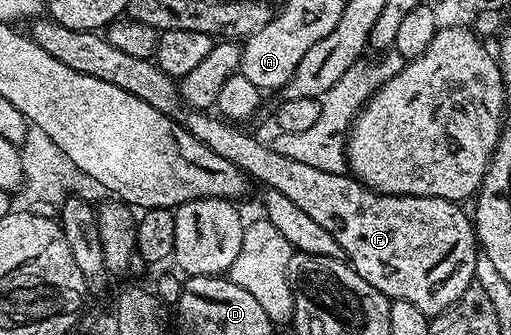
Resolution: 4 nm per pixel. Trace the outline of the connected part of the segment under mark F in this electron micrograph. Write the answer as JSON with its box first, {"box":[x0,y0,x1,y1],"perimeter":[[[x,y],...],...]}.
{"box":[31,16,479,319],"perimeter":[[[40,16],[32,22],[31,36],[47,55],[59,59],[59,63],[67,63],[71,71],[79,71],[83,75],[91,75],[95,79],[103,79],[107,83],[115,83],[115,87],[123,87],[123,91],[131,91],[143,103],[151,103],[159,111],[169,114],[173,120],[179,122],[184,129],[199,143],[203,143],[215,155],[223,155],[231,163],[235,163],[237,169],[242,169],[254,182],[262,181],[262,186],[279,191],[296,203],[306,215],[311,215],[315,223],[321,224],[325,230],[339,243],[344,260],[356,273],[363,275],[375,291],[395,301],[415,303],[419,311],[423,311],[430,319],[437,316],[444,309],[451,306],[467,291],[467,287],[474,284],[477,276],[477,258],[479,246],[474,222],[468,212],[464,213],[462,206],[455,201],[439,199],[438,197],[396,197],[386,193],[377,193],[374,189],[367,189],[356,177],[348,172],[343,174],[331,174],[328,171],[319,171],[318,168],[309,167],[305,163],[299,163],[296,159],[281,155],[275,151],[272,144],[260,141],[249,133],[244,133],[244,128],[230,123],[220,116],[203,109],[190,109],[185,104],[180,92],[179,85],[172,77],[168,77],[157,65],[156,60],[144,57],[135,59],[135,55],[127,55],[127,51],[119,51],[119,47],[111,47],[108,36],[97,31],[71,31],[63,27],[59,22]]]}

